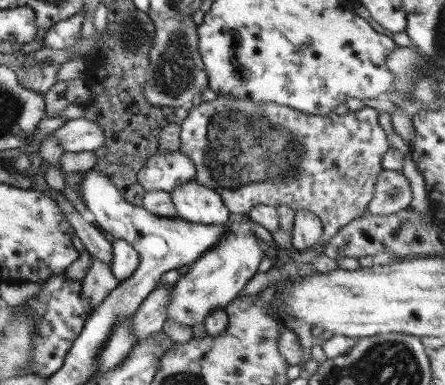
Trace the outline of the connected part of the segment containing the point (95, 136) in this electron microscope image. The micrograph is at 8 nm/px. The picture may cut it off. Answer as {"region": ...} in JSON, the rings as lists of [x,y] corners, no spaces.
{"region":[[[84,117],[67,119],[60,128],[53,131],[53,135],[64,152],[90,152],[97,150],[104,142],[102,129],[95,122],[86,120]]]}

